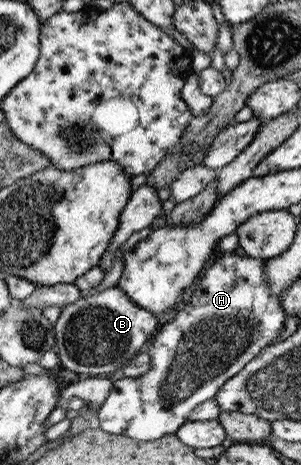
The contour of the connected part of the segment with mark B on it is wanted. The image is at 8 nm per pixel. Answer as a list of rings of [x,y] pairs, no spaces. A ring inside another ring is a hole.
[[[118,286],[106,288],[91,297],[76,300],[60,310],[57,320],[52,324],[54,350],[58,367],[77,373],[81,377],[116,376],[121,367],[147,346],[157,329],[156,317],[133,304]]]

